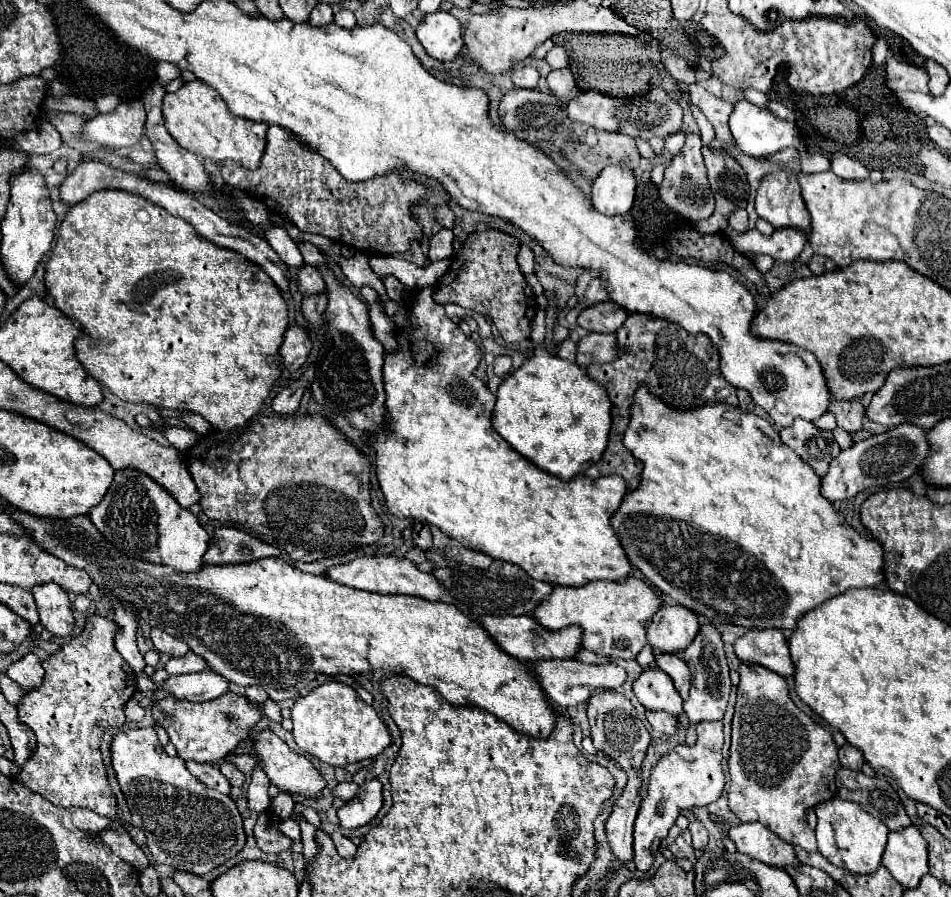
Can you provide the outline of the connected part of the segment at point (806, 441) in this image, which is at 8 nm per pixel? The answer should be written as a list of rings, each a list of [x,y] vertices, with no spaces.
[[[801,418],[795,420],[791,426],[783,428],[779,434],[785,446],[797,452],[819,476],[827,474],[829,462],[841,452],[831,432],[819,430],[813,422]]]

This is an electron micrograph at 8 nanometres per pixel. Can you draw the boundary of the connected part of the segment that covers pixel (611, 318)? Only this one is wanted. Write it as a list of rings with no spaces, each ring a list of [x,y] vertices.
[[[609,300],[585,308],[579,314],[577,324],[587,332],[617,332],[623,326],[625,318],[627,310],[623,310],[623,306],[619,306],[617,302]]]

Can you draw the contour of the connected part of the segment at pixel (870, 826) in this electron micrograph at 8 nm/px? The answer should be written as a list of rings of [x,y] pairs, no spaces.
[[[841,798],[827,800],[819,806],[815,806],[817,814],[817,844],[819,852],[833,864],[839,866],[839,860],[851,874],[873,874],[881,866],[881,856],[887,844],[887,826],[879,822],[877,818],[871,818],[865,810],[859,810],[855,802],[843,802]]]

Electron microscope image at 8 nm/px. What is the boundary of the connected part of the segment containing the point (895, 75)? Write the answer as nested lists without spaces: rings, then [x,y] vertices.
[[[891,58],[885,64],[885,72],[889,76],[889,88],[891,90],[913,90],[913,92],[923,92],[929,94],[929,74],[925,68],[913,66],[909,62],[899,62]]]

